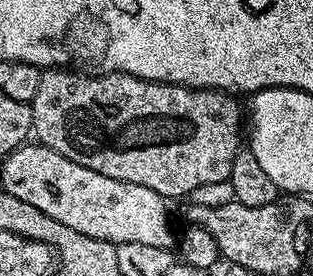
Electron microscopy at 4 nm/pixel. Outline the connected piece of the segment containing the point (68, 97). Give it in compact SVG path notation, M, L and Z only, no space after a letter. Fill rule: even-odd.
M50 68L43 73L40 88L36 91L34 101L30 103L30 111L34 117L32 134L41 145L60 152L60 156L64 156L76 164L84 164L84 168L92 168L92 172L100 172L100 176L112 176L112 180L140 184L140 188L152 188L152 192L156 192L167 200L185 199L194 188L198 188L202 184L213 184L216 180L229 179L232 164L244 142L244 110L241 105L238 107L238 102L239 99L235 95L224 94L220 90L196 90L193 86L178 86L174 82L153 82L131 74L88 74Z

